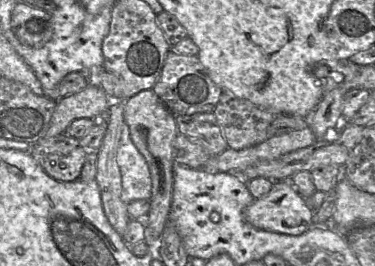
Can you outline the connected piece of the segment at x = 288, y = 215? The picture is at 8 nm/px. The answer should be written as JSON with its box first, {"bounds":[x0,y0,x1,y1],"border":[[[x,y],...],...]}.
{"bounds":[245,180,314,235],"border":[[[289,180],[273,183],[271,190],[255,199],[245,210],[245,219],[252,226],[288,235],[301,235],[314,225],[314,210]]]}

